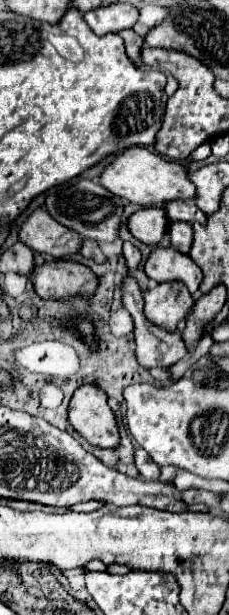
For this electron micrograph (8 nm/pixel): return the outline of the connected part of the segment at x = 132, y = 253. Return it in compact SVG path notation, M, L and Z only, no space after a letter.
M131 241L123 243L123 257L127 259L127 265L129 265L131 271L135 271L137 265L141 263L141 251Z

